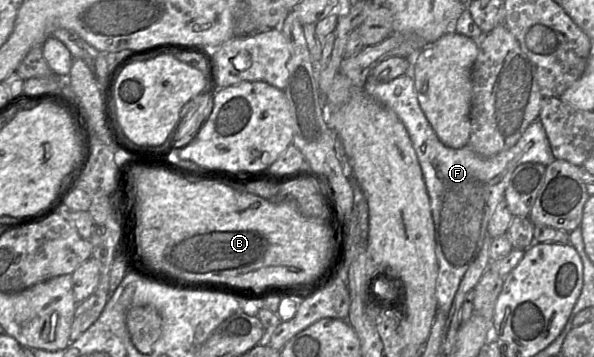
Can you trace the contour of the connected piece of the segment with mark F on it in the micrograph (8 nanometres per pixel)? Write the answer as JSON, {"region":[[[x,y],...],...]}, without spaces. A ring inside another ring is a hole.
{"region":[[[370,73],[364,89],[398,116],[416,152],[434,222],[438,312],[447,314],[462,277],[483,246],[490,217],[503,199],[513,171],[523,163],[534,162],[547,166],[555,159],[548,138],[542,124],[536,120],[525,129],[512,147],[496,155],[483,157],[468,144],[455,149],[445,146],[439,140],[419,105],[411,73],[385,83],[375,80]]]}

